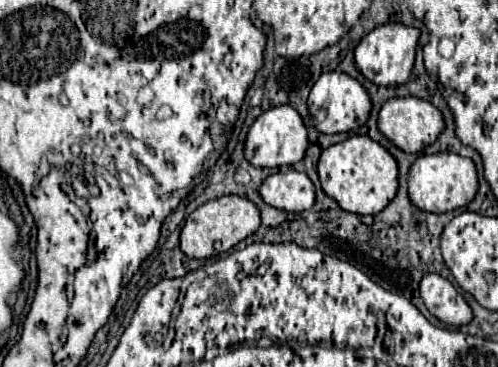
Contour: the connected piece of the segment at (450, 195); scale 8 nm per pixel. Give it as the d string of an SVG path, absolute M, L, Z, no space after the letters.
M433 153L421 155L413 163L409 171L409 199L423 211L429 213L445 213L459 207L465 207L473 201L479 189L479 177L475 163L469 157L461 157L457 153Z

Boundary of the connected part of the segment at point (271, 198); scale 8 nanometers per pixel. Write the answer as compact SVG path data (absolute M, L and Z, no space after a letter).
M295 169L269 175L263 181L259 193L265 199L265 203L291 213L311 209L315 203L313 181L307 177L307 173L295 171Z

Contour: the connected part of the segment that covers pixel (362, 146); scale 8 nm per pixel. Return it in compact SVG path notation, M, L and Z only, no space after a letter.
M351 135L349 139L331 145L319 159L321 187L333 197L341 209L357 215L373 215L385 209L397 195L399 167L395 157L369 135Z

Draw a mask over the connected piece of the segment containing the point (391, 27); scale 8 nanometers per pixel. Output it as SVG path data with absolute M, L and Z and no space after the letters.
M389 23L389 25L379 25L371 33L367 33L361 43L355 49L355 63L357 69L377 85L389 85L397 87L403 85L415 65L415 51L417 51L417 41L419 41L419 29L403 25L403 23Z

